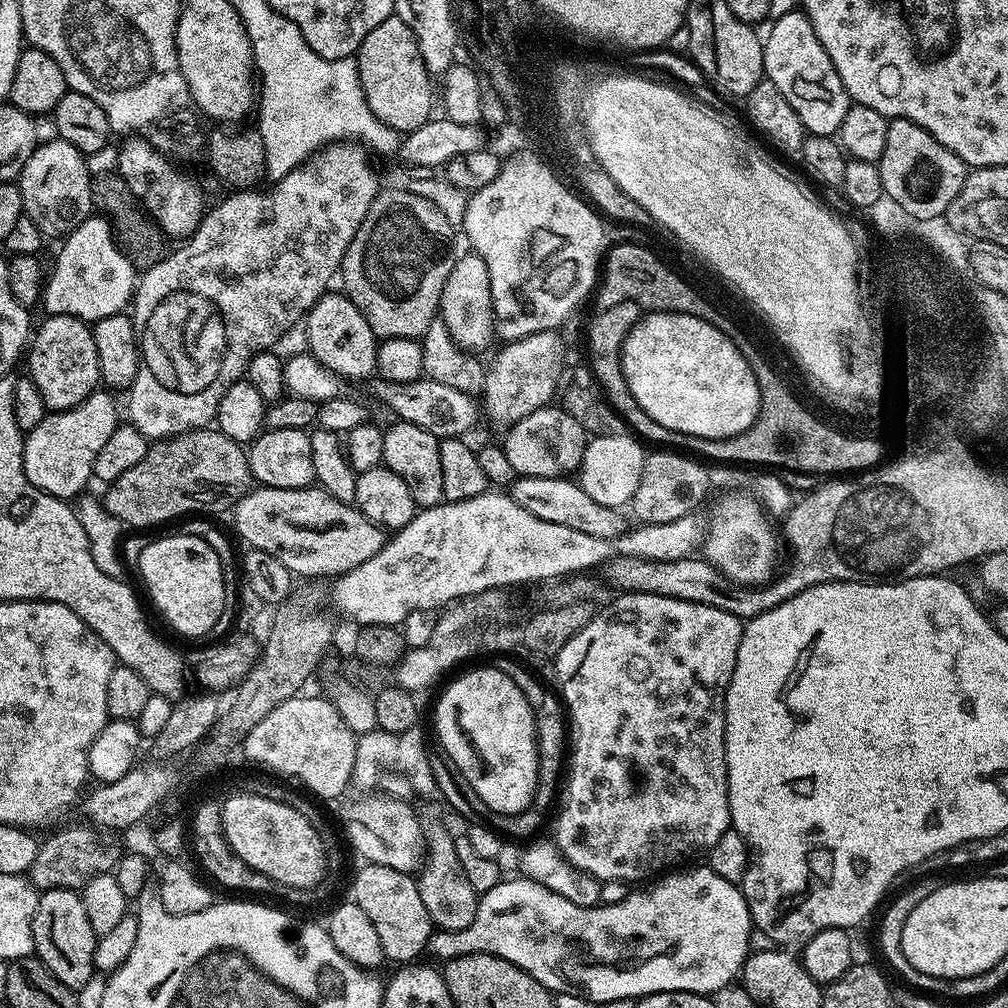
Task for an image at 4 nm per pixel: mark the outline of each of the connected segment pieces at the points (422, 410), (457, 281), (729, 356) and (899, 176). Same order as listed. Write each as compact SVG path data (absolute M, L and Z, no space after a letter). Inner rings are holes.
M376 378L371 384L373 394L395 413L396 420L405 420L414 426L422 426L422 430L430 430L430 434L441 438L467 437L469 435L467 432L475 426L476 419L482 416L482 408L477 397L462 390L453 390L443 382L421 378L398 384Z
M465 252L465 256L457 255L453 259L446 286L442 286L438 316L461 348L476 350L472 348L484 348L494 340L496 319L492 314L490 270L486 270L486 262L482 262L482 258L476 252Z
M648 312L630 330L621 352L621 366L630 392L654 421L672 431L698 438L728 440L742 434L759 414L760 394L756 375L746 362L738 346L715 328L697 316L681 312Z
M895 118L888 120L886 142L878 163L882 174L884 195L898 202L907 213L920 219L943 217L947 213L948 207L954 202L954 198L962 190L966 175L966 166L958 158L958 154L954 154L946 146L942 146L942 142L938 142L938 138L931 136L922 126L909 120Z

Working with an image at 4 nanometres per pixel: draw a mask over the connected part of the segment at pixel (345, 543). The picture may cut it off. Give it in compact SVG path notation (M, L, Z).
M263 486L253 487L241 500L234 505L236 512L236 532L245 540L248 548L266 550L266 554L274 554L282 566L286 566L297 577L300 576L332 576L339 578L345 572L362 566L386 542L385 529L379 528L374 522L370 522L360 513L360 509L338 502L329 492L325 492L319 486L310 488L266 488Z

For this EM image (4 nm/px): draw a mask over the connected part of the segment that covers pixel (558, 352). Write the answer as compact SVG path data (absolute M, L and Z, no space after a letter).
M559 331L530 334L521 340L510 340L486 368L486 382L482 393L482 404L496 424L511 426L526 414L547 408L553 403L560 386L560 373L566 367L564 340Z

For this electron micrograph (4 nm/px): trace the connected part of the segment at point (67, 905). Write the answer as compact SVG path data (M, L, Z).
M50 888L39 893L37 909L32 920L35 955L66 987L81 990L91 982L96 972L94 950L96 931L86 918L86 906L82 906L80 892L71 888Z

